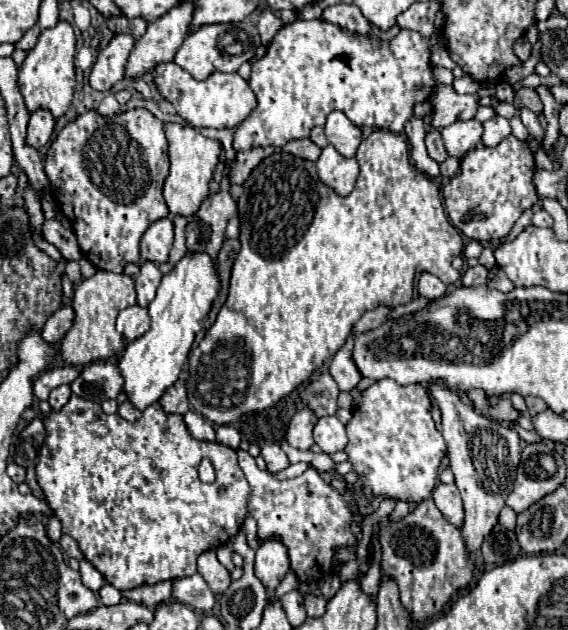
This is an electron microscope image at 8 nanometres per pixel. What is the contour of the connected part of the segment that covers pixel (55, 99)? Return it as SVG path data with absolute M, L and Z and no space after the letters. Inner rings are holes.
M58 22L54 28L48 28L38 36L36 46L28 52L18 74L18 88L24 96L30 114L44 108L52 112L52 116L58 120L68 110L76 84L74 54L76 54L76 36L68 22Z

